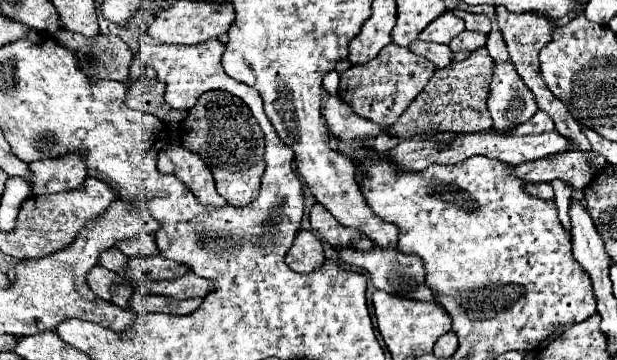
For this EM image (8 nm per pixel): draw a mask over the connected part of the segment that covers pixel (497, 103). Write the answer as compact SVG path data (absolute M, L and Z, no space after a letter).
M510 62L494 66L488 110L494 120L492 128L496 132L512 130L524 124L538 110L532 92L526 88Z

